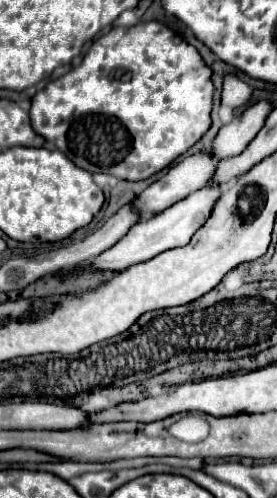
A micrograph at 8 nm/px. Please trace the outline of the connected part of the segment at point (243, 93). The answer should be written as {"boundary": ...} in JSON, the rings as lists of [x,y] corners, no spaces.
{"boundary":[[[229,75],[229,77],[225,77],[221,103],[231,109],[243,109],[245,105],[249,105],[251,93],[253,93],[253,89],[249,85],[239,81],[235,75]]]}

